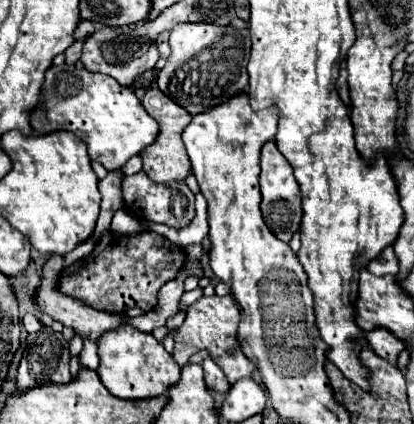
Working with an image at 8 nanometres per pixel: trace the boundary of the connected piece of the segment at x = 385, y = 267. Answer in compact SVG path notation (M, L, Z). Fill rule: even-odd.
M385 247L381 255L367 267L373 275L395 275L397 273L397 257L393 253L393 247Z

